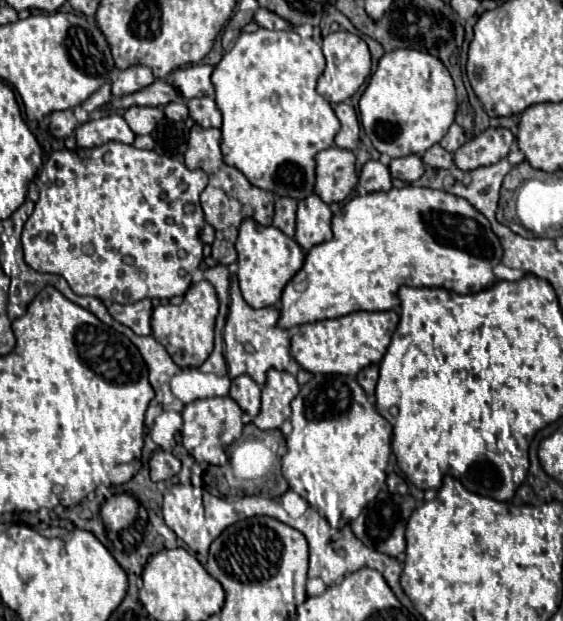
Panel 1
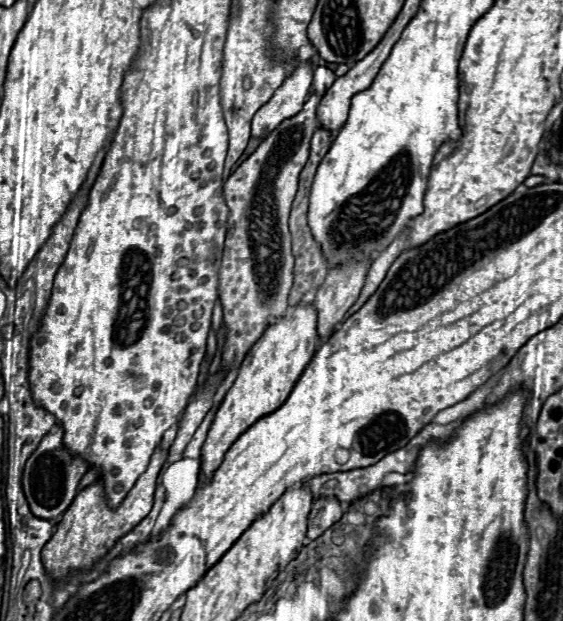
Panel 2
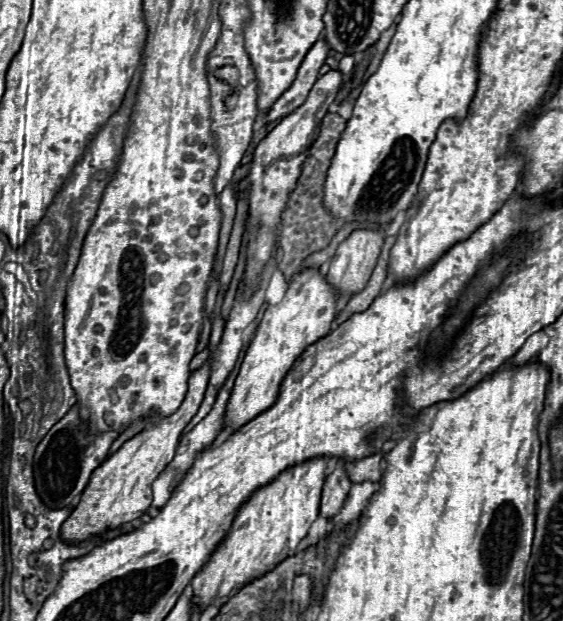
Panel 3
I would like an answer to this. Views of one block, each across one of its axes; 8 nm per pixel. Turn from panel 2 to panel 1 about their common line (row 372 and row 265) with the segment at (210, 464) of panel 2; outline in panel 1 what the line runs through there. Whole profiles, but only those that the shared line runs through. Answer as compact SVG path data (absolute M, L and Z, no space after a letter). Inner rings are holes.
M244 218L238 230L236 240L238 252L238 284L242 290L244 300L250 306L278 306L280 304L280 290L284 290L284 282L300 270L304 264L304 252L296 244L294 238L288 238L282 230L274 226L262 226L252 218Z

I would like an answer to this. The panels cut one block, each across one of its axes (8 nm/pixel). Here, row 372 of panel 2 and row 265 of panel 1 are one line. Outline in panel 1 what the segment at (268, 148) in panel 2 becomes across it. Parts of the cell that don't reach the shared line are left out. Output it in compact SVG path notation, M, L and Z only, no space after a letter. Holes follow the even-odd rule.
M198 124L192 126L190 130L190 138L188 138L188 150L184 154L186 166L190 170L202 170L208 174L208 186L204 188L204 192L200 194L200 204L206 216L206 222L216 230L216 238L212 244L212 258L218 264L232 264L236 262L236 250L234 250L234 242L238 238L238 228L242 224L244 218L254 218L256 222L270 226L272 224L272 216L274 216L274 194L268 190L262 190L258 186L252 186L246 176L224 164L222 160L222 152L220 152L220 130L218 128L202 128Z

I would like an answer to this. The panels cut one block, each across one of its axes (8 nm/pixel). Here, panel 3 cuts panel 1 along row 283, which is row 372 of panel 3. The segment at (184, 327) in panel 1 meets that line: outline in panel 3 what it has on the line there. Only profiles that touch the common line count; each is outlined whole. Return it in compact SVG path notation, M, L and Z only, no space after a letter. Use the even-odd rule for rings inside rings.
M210 362L202 364L188 382L188 394L182 402L182 406L166 418L160 418L156 422L150 422L148 428L112 454L106 462L102 462L90 476L90 482L86 484L80 502L76 504L74 512L66 518L66 522L60 526L60 538L68 544L78 544L82 540L88 540L92 536L102 534L104 530L114 530L120 528L126 522L134 522L152 504L152 482L156 476L172 462L172 456L178 446L178 438L186 424L192 420L192 416L198 412L198 406L204 398L204 388L208 384L208 372L210 372Z

